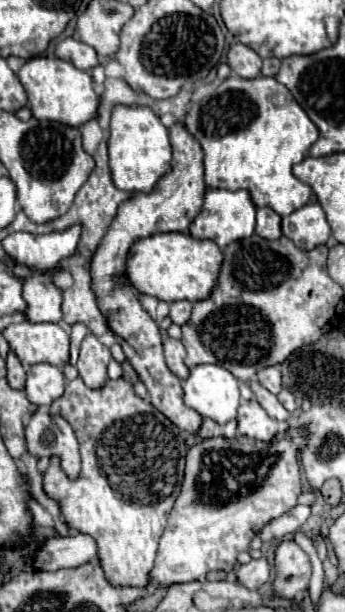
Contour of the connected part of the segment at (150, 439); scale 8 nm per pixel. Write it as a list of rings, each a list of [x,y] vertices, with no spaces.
[[[80,377],[68,381],[64,395],[52,403],[50,415],[60,415],[74,429],[80,443],[82,471],[76,481],[70,481],[62,473],[58,459],[50,459],[50,467],[44,473],[44,491],[48,497],[58,501],[62,517],[70,529],[90,535],[96,541],[100,565],[112,587],[142,589],[150,585],[150,571],[154,567],[158,541],[166,529],[168,513],[180,495],[184,479],[186,443],[180,439],[178,427],[152,403],[136,397],[132,383],[124,379],[108,379],[100,389],[86,387]]]

